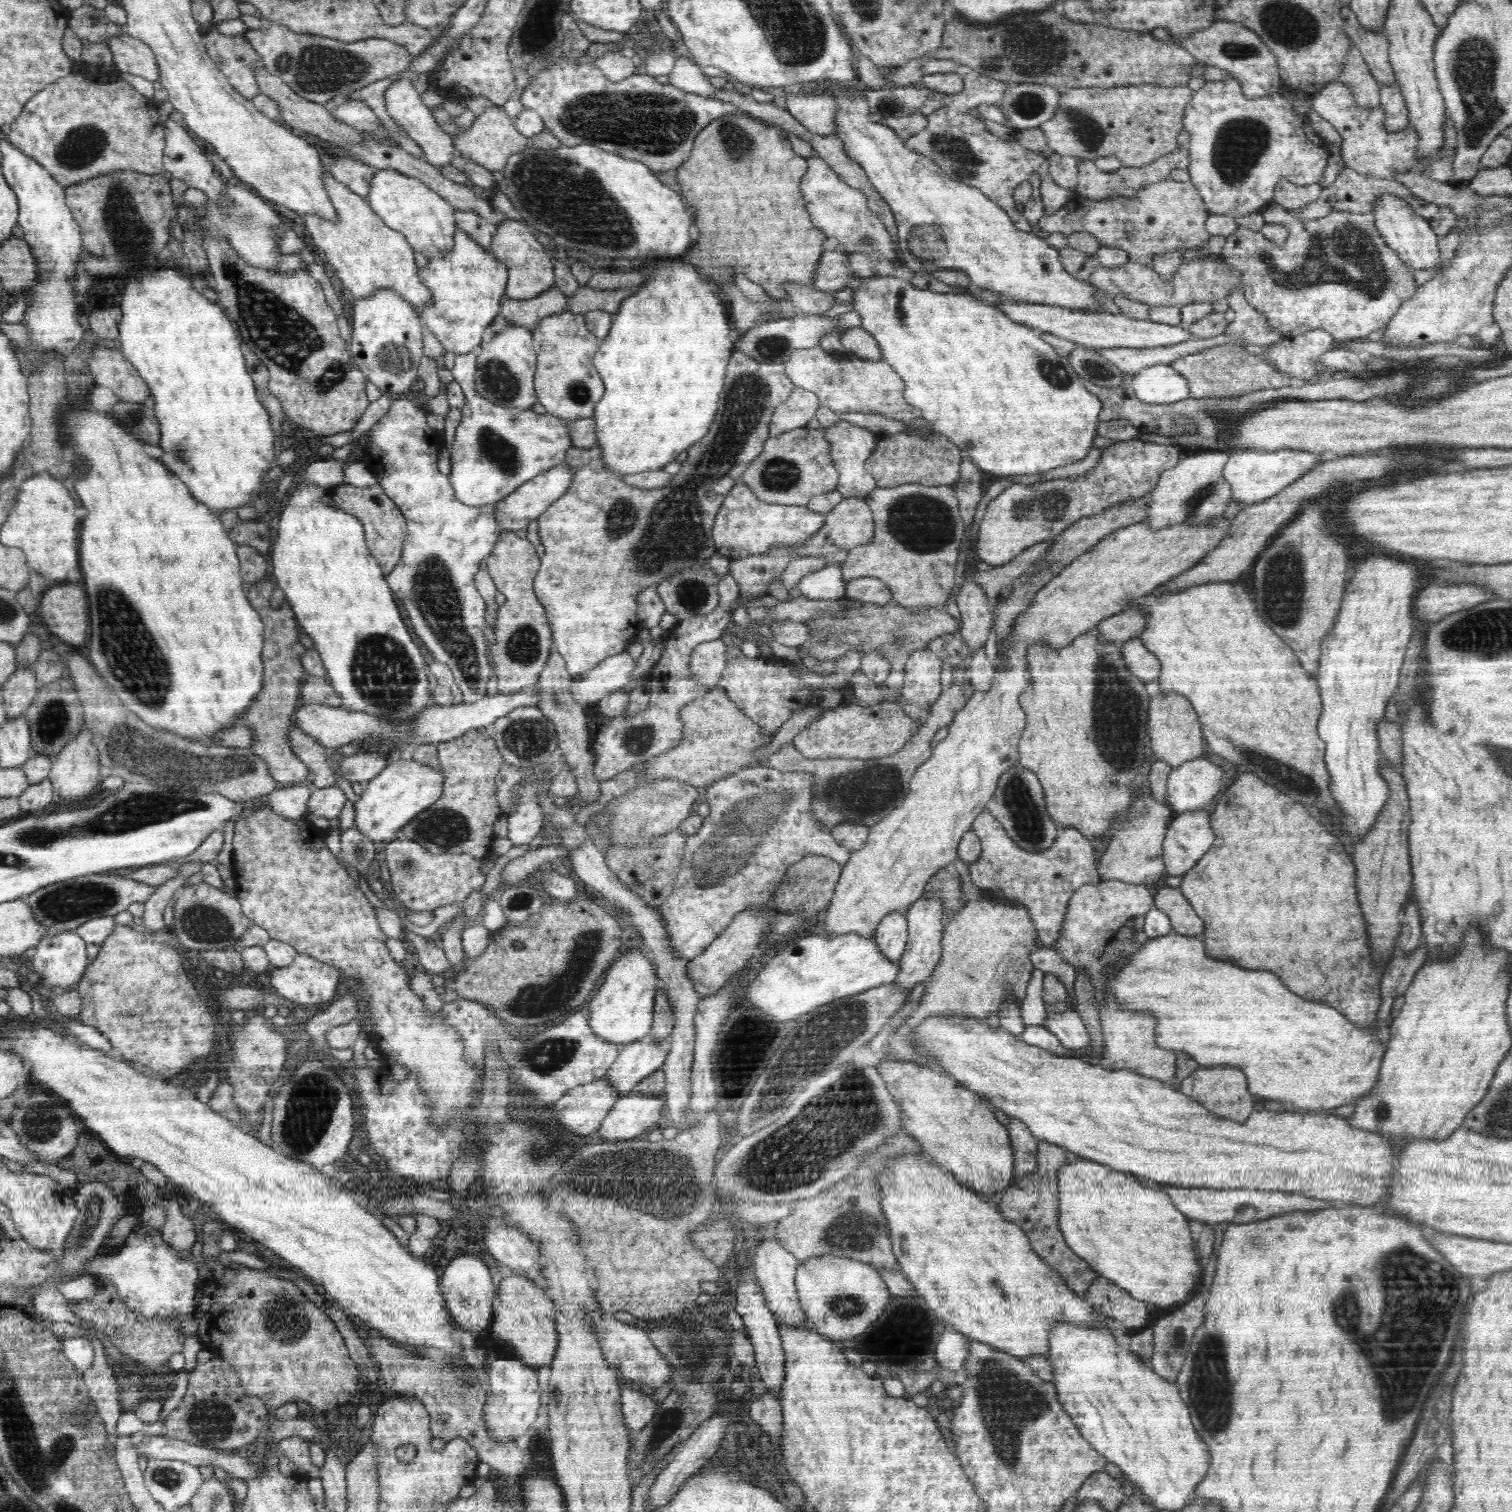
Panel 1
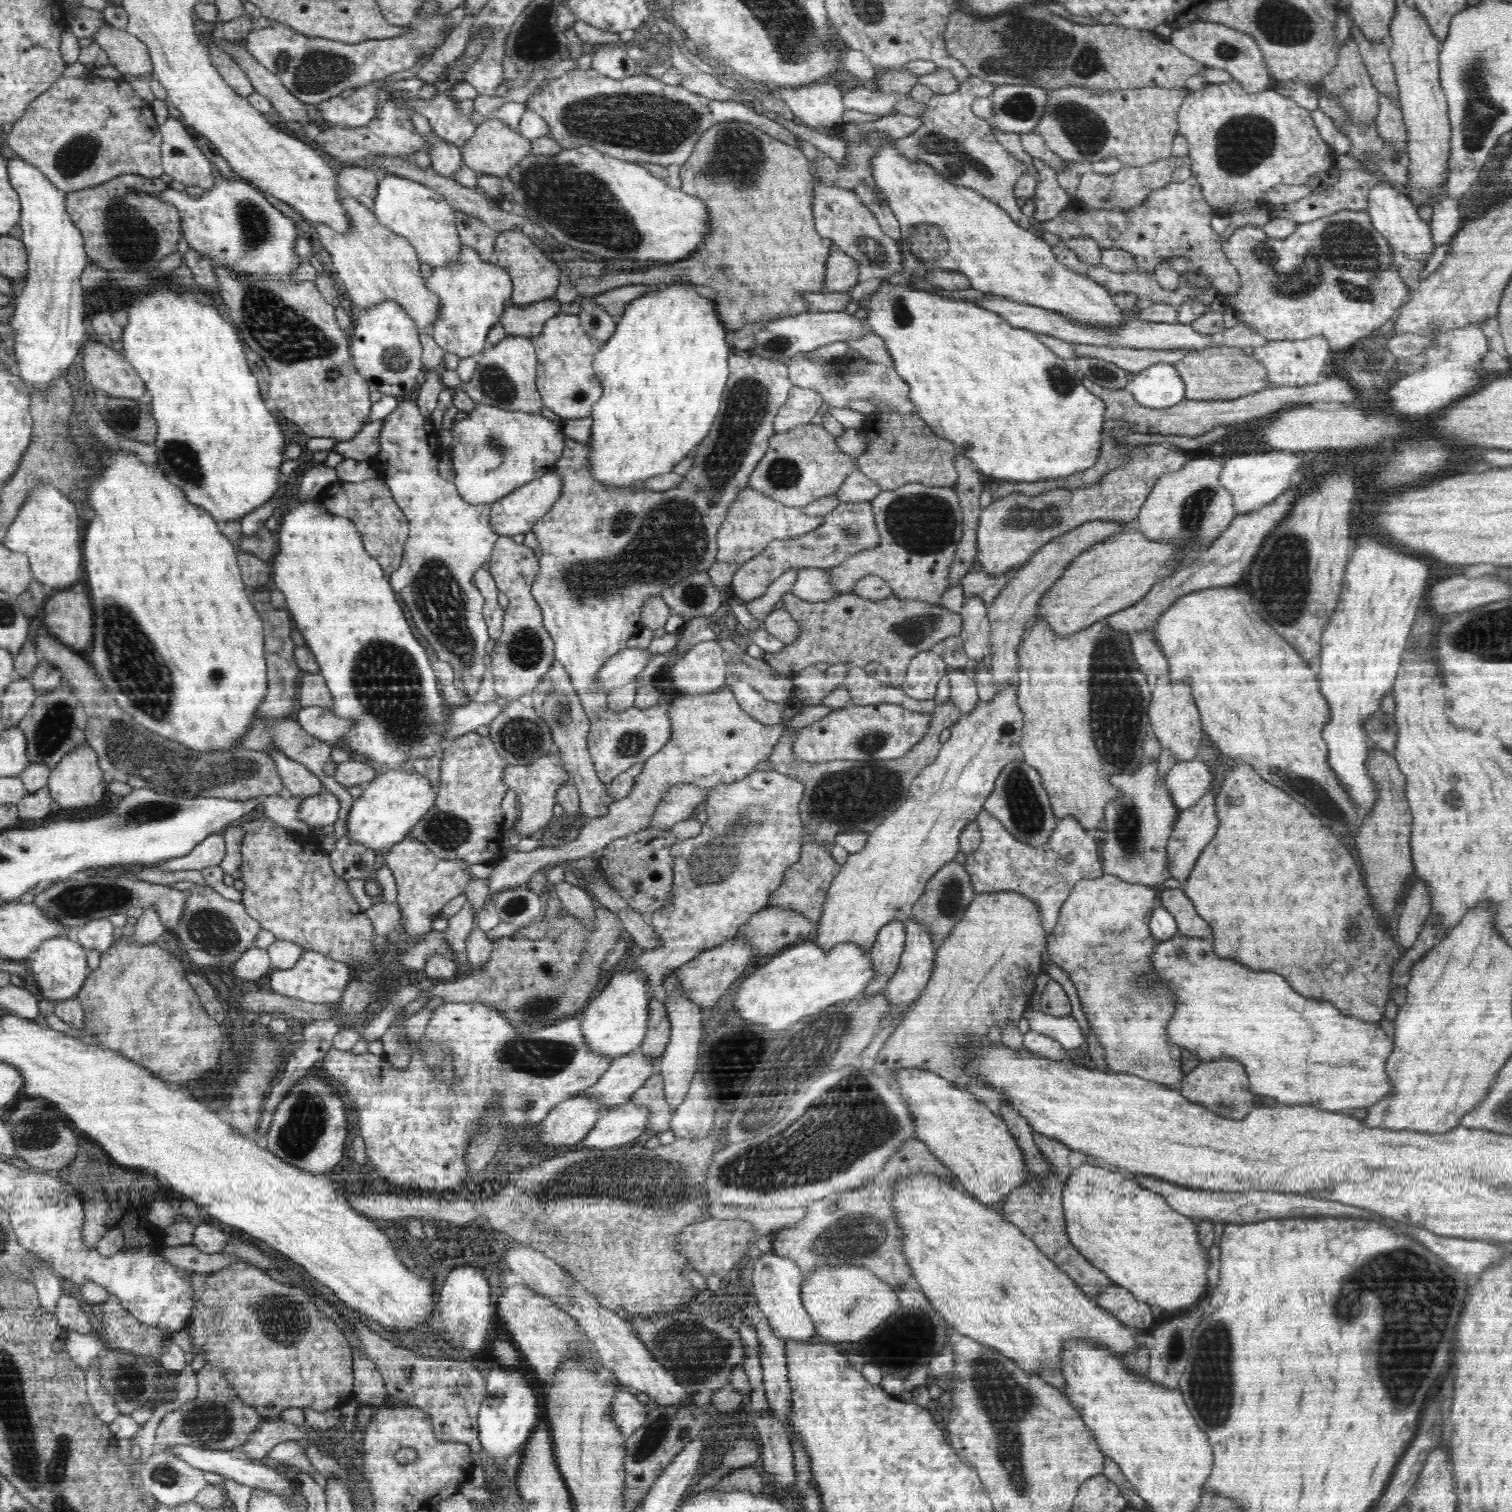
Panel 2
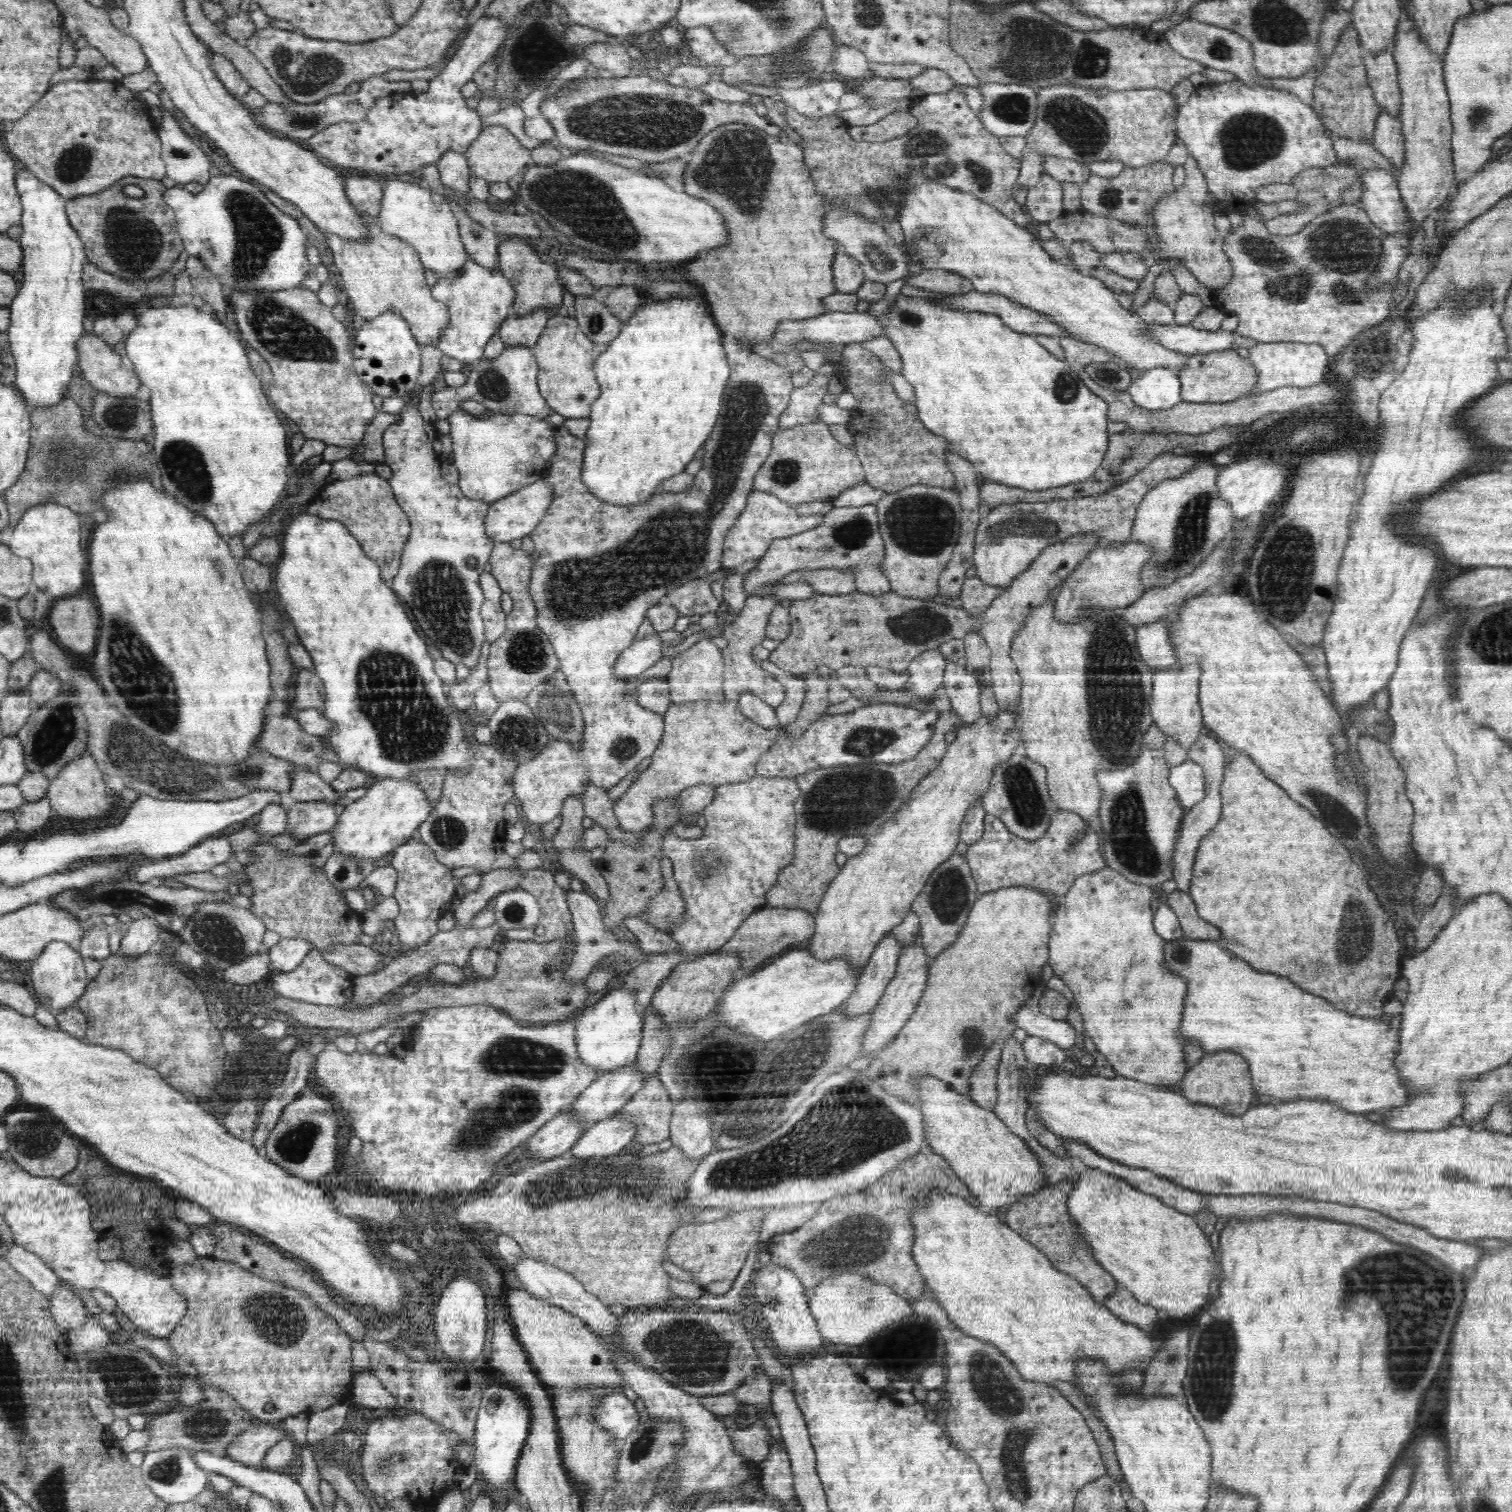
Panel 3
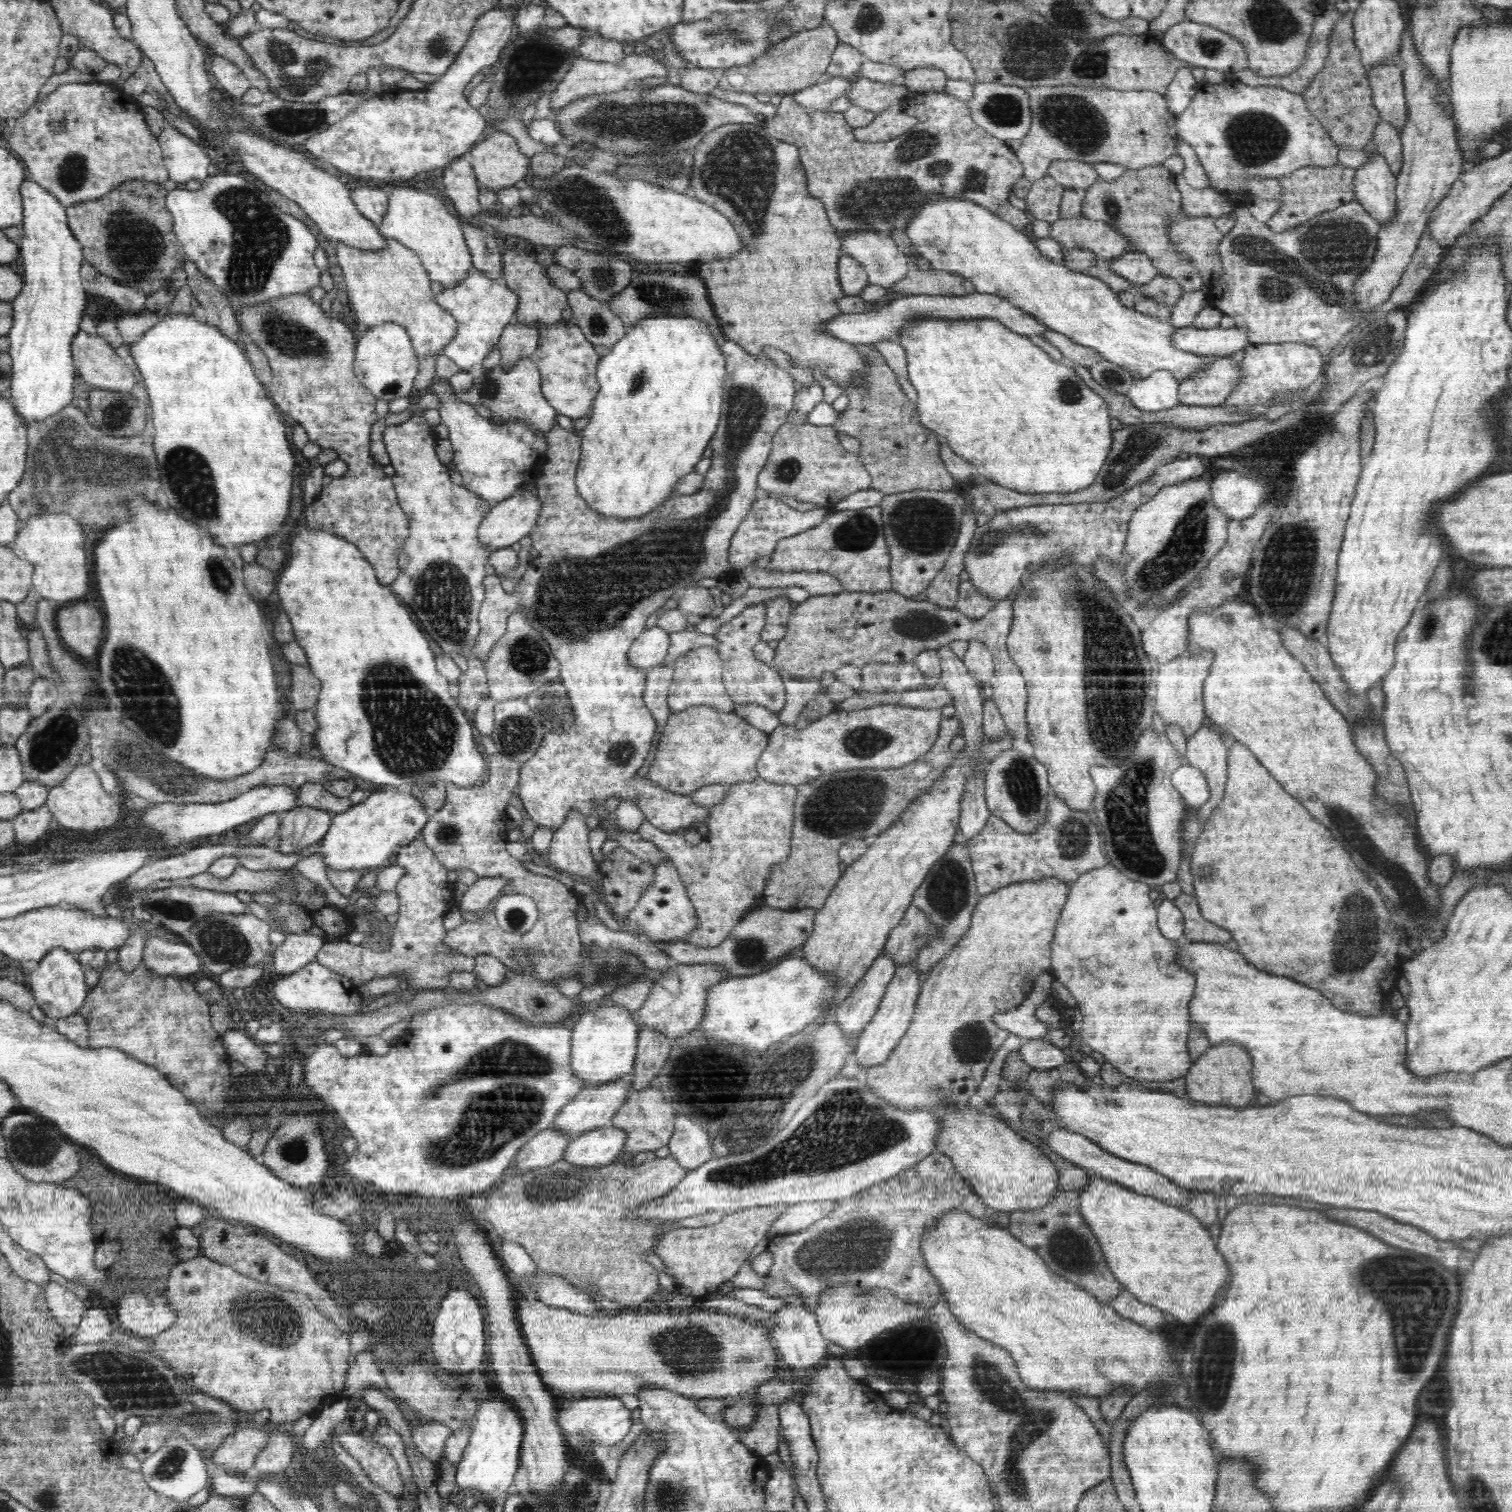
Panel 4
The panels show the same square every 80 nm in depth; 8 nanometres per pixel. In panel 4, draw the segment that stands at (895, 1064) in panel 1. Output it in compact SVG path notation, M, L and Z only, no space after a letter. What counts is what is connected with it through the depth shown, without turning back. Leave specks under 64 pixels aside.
M969 1108L933 1113L942 1119L938 1150L952 1160L955 1169L988 1207L1010 1213L1029 1211L1043 1208L1060 1192L1058 1164L1004 1121Z

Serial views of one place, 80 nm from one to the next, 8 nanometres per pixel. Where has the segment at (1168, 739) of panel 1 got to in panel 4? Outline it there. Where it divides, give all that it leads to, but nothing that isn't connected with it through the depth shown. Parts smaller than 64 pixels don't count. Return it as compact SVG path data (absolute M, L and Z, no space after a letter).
M1208 650L1206 652L1196 651L1193 654L1185 651L1178 654L1174 660L1155 668L1152 692L1154 701L1151 702L1153 710L1166 725L1175 724L1175 726L1179 726L1187 740L1192 738L1200 726L1207 723L1203 705L1202 682L1208 676L1212 660L1214 660L1214 656Z

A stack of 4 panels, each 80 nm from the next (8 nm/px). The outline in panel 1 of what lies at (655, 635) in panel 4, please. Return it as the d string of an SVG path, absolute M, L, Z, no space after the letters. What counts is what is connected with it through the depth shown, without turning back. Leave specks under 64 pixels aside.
M627 651L605 658L590 672L571 681L572 697L586 707L596 705L606 694L628 686L635 666L636 661Z

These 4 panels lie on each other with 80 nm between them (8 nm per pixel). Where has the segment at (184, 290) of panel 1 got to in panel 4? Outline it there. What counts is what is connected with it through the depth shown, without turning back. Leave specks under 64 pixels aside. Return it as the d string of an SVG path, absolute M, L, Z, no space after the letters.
M164 315L152 328L146 330L142 336L132 343L130 355L134 359L144 385L148 387L148 405L150 406L149 418L154 421L156 435L154 437L153 449L158 458L158 466L164 468L160 470L161 488L168 496L168 504L176 508L184 518L196 522L197 528L204 529L204 532L212 535L212 541L216 545L226 546L226 544L246 544L246 542L258 542L274 534L278 526L282 526L284 516L288 514L288 504L290 504L290 488L292 488L292 472L294 470L294 456L286 438L286 428L284 422L280 420L277 405L271 400L263 383L257 378L252 369L251 363L247 360L246 354L240 343L224 337L224 333L204 319L194 317L194 315Z

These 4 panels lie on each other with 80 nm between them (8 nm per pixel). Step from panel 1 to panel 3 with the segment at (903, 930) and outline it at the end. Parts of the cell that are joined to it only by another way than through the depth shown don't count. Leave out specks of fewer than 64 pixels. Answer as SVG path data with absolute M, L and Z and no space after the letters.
M888 933L879 942L875 952L871 954L867 967L860 974L856 990L840 1007L846 1015L851 1017L875 1010L885 988L896 973L898 959L902 956L899 947L900 943L892 933Z

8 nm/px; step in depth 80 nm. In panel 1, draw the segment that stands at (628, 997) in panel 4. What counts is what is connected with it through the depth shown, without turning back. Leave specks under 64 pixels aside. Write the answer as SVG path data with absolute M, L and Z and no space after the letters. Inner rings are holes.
M750 766L706 787L704 801L709 805L710 813L703 818L698 832L687 839L672 893L658 910L671 954L688 961L702 954L728 929L736 916L763 909L768 904L768 899L773 898L778 884L789 868L806 855L824 856L843 866L852 853L833 838L831 831L817 824L809 814L809 774L785 773L772 767ZM784 794L792 794L790 804L784 804Z

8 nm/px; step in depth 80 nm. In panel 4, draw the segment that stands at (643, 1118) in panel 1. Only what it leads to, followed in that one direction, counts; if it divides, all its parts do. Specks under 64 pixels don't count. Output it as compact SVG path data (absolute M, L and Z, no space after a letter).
M608 1124L572 1138L564 1150L564 1159L582 1167L605 1165L619 1159L624 1141L624 1129Z

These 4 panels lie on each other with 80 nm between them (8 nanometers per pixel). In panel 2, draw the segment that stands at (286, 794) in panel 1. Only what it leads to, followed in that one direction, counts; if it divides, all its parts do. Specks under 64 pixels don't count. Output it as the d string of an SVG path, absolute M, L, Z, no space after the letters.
M272 795L262 798L261 805L264 806L264 818L272 821L272 824L280 826L282 830L290 830L296 834L308 835L312 831L308 823L304 823L298 814L300 814L300 804L304 797L282 797L282 795Z

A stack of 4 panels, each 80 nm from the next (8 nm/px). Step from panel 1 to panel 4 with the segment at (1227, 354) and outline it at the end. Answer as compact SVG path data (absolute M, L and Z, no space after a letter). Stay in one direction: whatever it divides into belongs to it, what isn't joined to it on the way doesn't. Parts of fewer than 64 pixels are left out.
M1224 355L1206 372L1179 382L1179 401L1192 406L1222 405L1241 382L1242 372L1241 366L1232 361L1232 355Z

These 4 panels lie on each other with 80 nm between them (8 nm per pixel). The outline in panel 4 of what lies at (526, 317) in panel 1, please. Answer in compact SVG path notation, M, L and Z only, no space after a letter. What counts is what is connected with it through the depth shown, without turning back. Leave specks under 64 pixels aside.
M516 322L506 326L501 334L498 349L502 359L500 368L510 370L520 358L531 358L536 352L540 331L536 325Z

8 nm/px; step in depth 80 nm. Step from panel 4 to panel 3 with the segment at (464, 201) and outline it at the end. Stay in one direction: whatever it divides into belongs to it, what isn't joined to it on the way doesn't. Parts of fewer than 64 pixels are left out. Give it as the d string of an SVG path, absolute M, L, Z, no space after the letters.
M446 153L440 158L436 168L444 186L452 189L456 195L472 198L471 187L468 186L468 179L472 172L466 154Z

